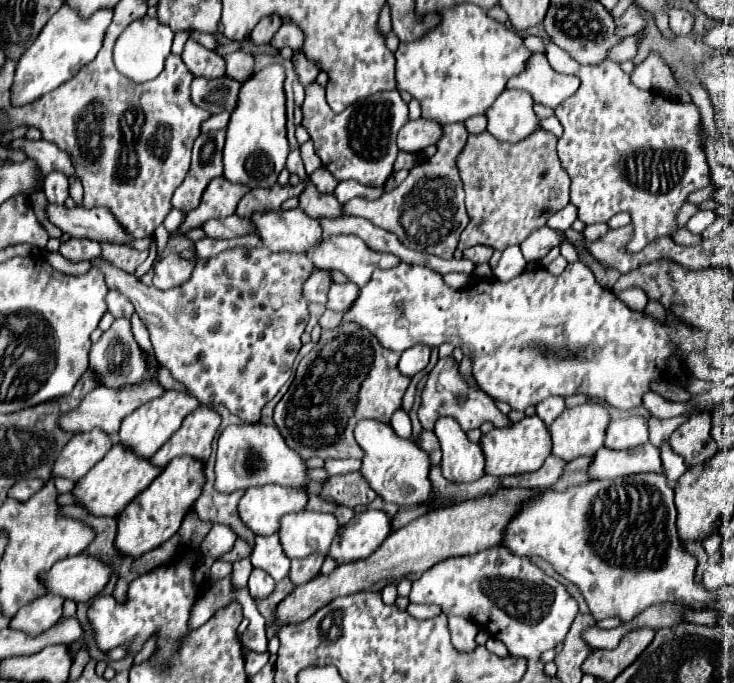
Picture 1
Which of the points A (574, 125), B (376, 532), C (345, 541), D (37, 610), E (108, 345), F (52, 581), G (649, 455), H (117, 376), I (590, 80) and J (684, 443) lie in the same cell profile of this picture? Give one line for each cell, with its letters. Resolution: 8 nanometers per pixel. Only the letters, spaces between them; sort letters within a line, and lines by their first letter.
A I
B C
D
E H
F
G
J

